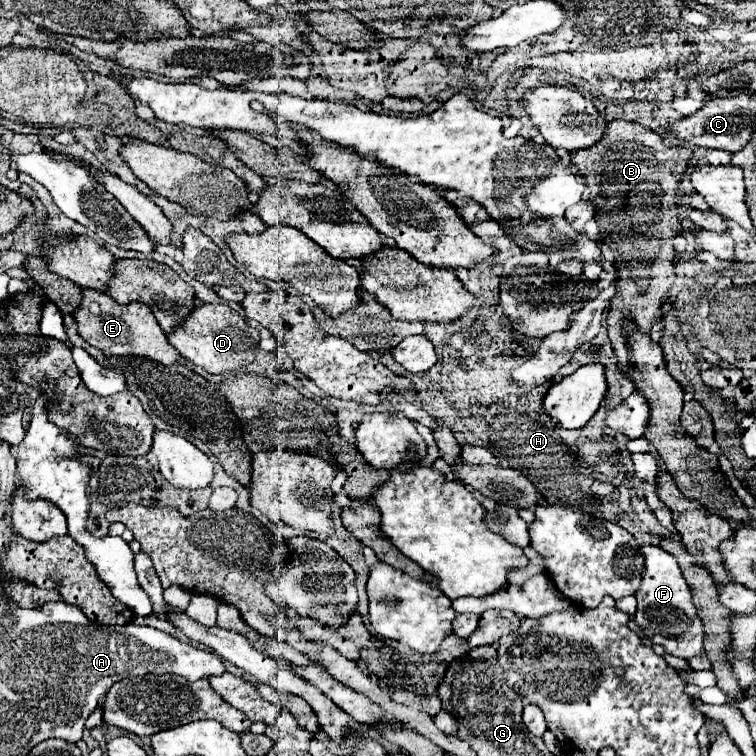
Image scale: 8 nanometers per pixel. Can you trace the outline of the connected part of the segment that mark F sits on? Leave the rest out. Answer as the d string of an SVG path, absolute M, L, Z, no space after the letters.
M643 546L641 552L645 556L645 570L643 570L641 588L635 594L637 598L635 622L643 628L645 636L653 644L661 644L673 656L689 660L693 656L705 654L703 620L699 620L699 610L693 604L691 588L685 582L675 556L671 556L659 546Z

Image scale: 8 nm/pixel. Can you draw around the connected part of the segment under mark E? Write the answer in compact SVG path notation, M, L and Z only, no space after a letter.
M83 290L83 300L79 310L75 312L75 322L79 326L79 336L107 356L143 356L163 366L171 366L181 360L179 352L175 352L175 348L169 344L165 332L161 330L147 304L131 302L123 306L103 292Z

